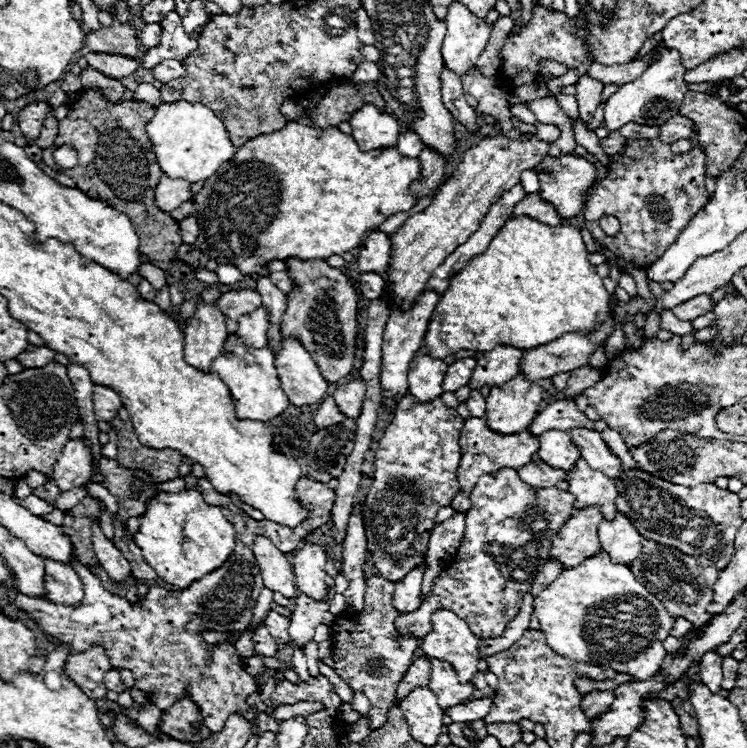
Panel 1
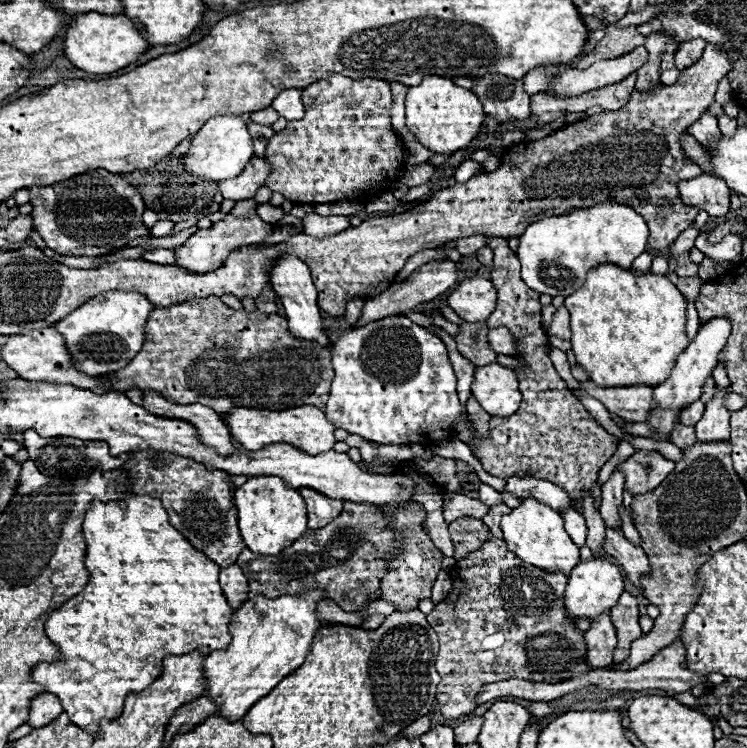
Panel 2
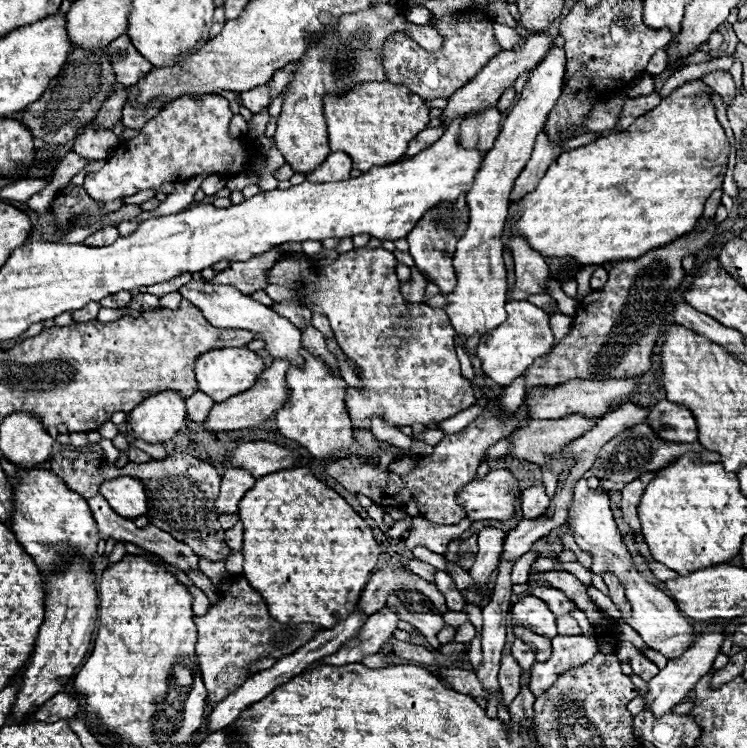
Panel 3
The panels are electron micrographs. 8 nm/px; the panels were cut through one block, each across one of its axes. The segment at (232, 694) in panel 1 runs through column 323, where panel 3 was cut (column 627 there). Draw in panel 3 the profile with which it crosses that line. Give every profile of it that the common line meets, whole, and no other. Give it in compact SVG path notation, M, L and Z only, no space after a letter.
M646 472L642 476L638 476L636 480L628 482L624 488L622 488L622 514L624 514L624 520L626 524L630 526L632 532L638 532L640 530L640 522L638 522L638 516L636 516L636 508L638 508L638 502L640 502L640 496L644 492L644 488L648 486L648 482L654 478L654 472Z

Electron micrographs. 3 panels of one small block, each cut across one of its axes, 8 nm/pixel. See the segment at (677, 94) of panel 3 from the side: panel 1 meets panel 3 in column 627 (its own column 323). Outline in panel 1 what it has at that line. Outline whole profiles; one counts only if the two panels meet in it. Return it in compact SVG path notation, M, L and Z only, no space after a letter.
M288 122L282 130L272 132L272 134L262 134L262 136L254 136L250 142L242 144L242 148L238 148L238 154L234 154L234 158L226 164L222 164L218 168L218 174L214 174L214 178L208 178L204 188L194 196L194 212L192 216L198 220L200 232L196 242L192 244L182 244L178 250L178 258L184 260L186 254L192 248L198 248L202 254L208 254L210 260L216 260L218 264L232 264L236 266L242 274L262 274L268 266L268 262L272 260L288 260L288 258L298 258L298 260L326 260L330 256L342 256L344 252L350 252L354 248L358 248L362 244L362 236L370 230L374 230L374 226L380 226L388 216L398 214L398 212L406 212L416 204L416 198L410 194L410 182L416 180L420 176L420 162L418 160L408 160L402 158L398 154L396 148L384 148L384 150L370 150L370 152L362 152L356 146L356 140L348 134L342 134L338 128L312 128L312 126L304 126L298 122Z

